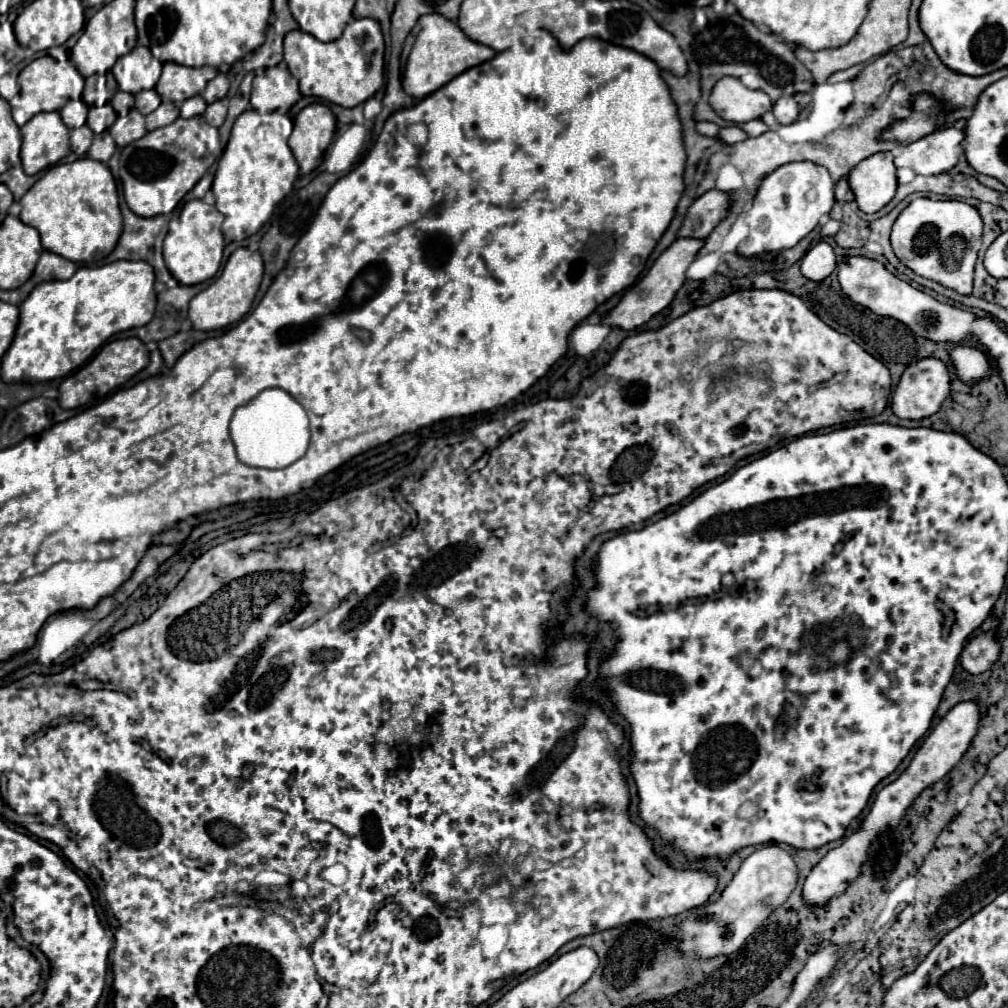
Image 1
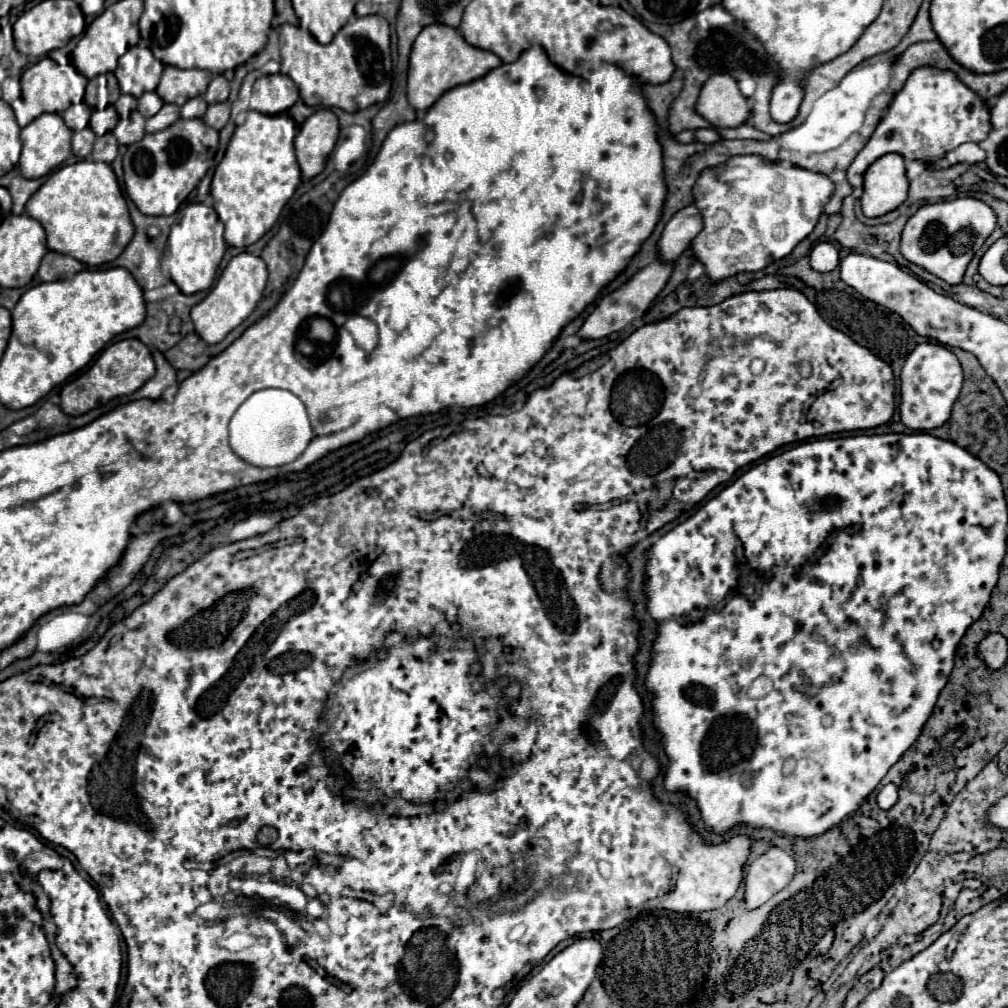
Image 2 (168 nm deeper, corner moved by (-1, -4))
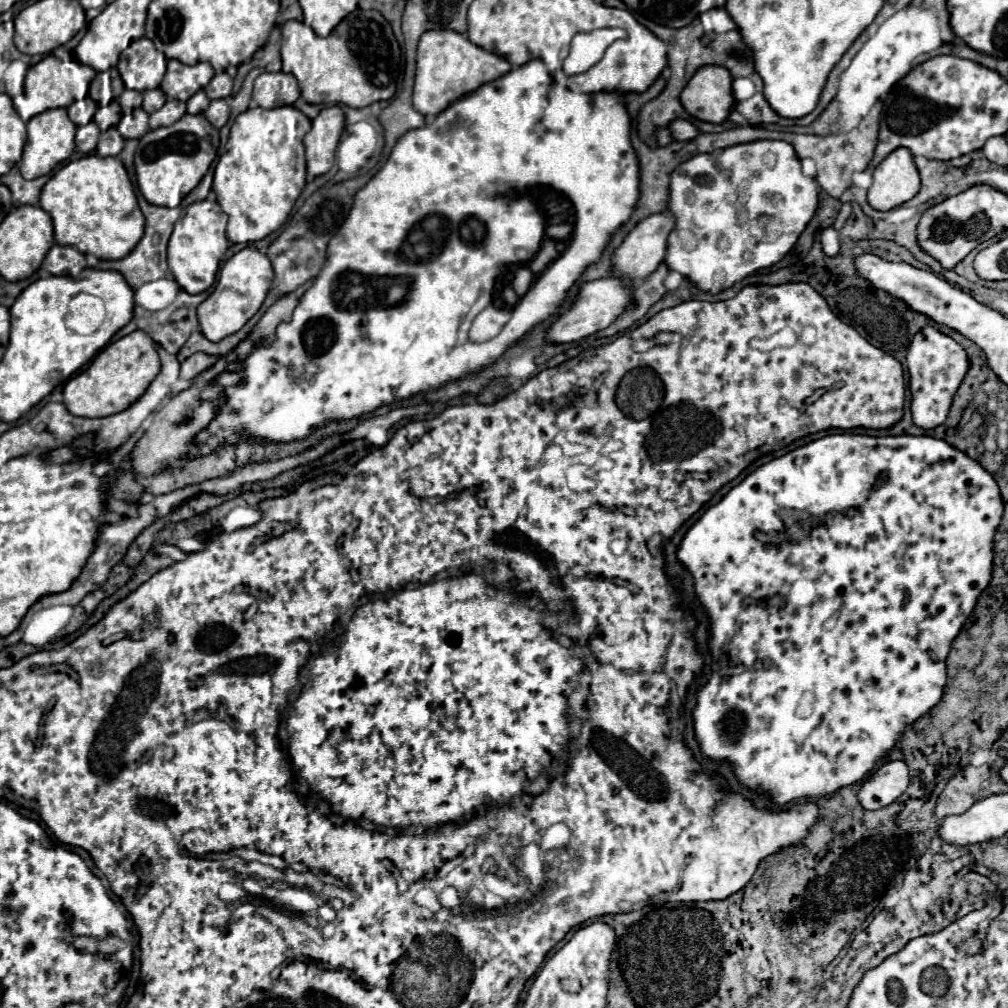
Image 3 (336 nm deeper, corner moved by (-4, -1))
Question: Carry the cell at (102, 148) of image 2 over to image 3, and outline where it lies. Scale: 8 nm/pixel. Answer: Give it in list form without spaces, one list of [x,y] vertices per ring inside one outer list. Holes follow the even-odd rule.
[[[111,127],[109,131],[101,133],[101,139],[97,143],[97,155],[101,155],[101,157],[107,157],[107,155],[115,157],[123,149],[123,145],[125,145],[125,139],[121,137],[121,133],[115,127]]]

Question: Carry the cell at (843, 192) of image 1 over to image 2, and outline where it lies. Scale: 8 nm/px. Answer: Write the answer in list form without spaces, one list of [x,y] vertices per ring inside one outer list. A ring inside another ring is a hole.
[[[918,68],[906,80],[904,88],[896,92],[888,114],[876,126],[868,144],[858,152],[846,176],[852,188],[862,188],[866,168],[880,156],[896,152],[906,160],[936,160],[964,142],[980,142],[990,132],[990,114],[982,98],[978,98],[966,84],[954,78],[954,72],[938,68]]]

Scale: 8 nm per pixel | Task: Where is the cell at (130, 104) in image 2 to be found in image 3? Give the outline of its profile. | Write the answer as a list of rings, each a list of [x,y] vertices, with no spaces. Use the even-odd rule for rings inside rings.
[[[125,89],[123,93],[121,93],[121,97],[119,97],[119,103],[121,103],[121,109],[123,109],[123,113],[131,113],[133,109],[137,109],[139,105],[141,105],[141,93],[139,91],[129,91],[129,89]]]

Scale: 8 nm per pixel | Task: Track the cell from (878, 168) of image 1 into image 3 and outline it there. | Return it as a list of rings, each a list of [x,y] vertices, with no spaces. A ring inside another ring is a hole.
[[[895,149],[893,153],[889,153],[873,171],[873,185],[869,187],[867,193],[867,201],[873,209],[879,211],[889,211],[893,207],[903,205],[905,201],[913,199],[919,193],[921,187],[921,179],[919,179],[919,171],[913,163],[913,155],[909,153],[909,149]]]

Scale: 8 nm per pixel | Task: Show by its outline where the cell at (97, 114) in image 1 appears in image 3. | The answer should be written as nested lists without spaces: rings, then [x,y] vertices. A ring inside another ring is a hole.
[[[111,101],[107,107],[99,107],[93,121],[99,125],[101,131],[107,131],[109,127],[115,127],[121,119],[121,107],[117,101]]]

